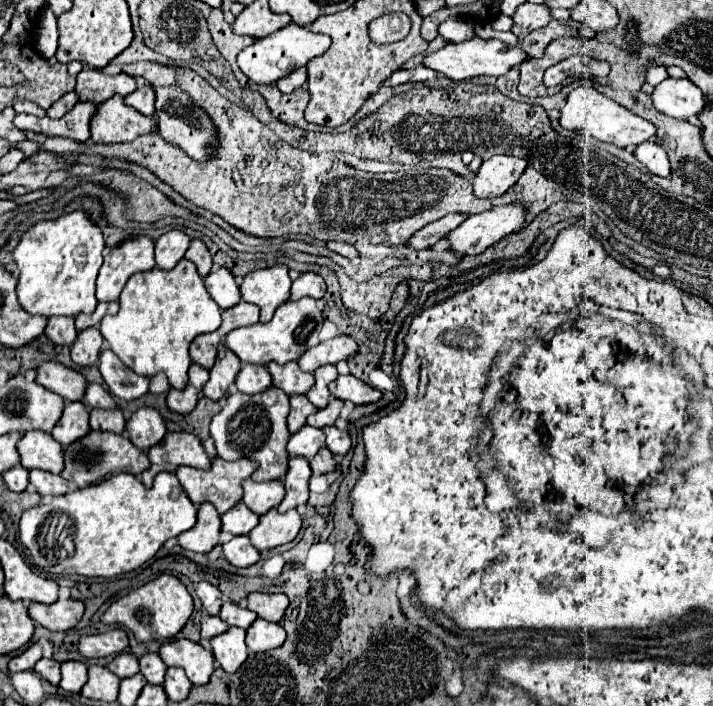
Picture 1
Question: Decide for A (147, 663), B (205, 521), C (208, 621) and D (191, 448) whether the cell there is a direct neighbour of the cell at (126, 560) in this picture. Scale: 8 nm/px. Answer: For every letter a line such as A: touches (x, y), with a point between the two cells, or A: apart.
A: apart
B: touches (193, 525)
C: apart
D: touches (154, 478)

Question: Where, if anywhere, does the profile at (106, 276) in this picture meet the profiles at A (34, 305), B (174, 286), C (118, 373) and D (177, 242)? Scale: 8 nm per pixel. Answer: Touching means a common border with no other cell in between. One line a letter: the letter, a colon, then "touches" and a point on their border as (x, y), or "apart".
A: touches (96, 279)
B: touches (130, 276)
C: apart
D: touches (154, 254)

